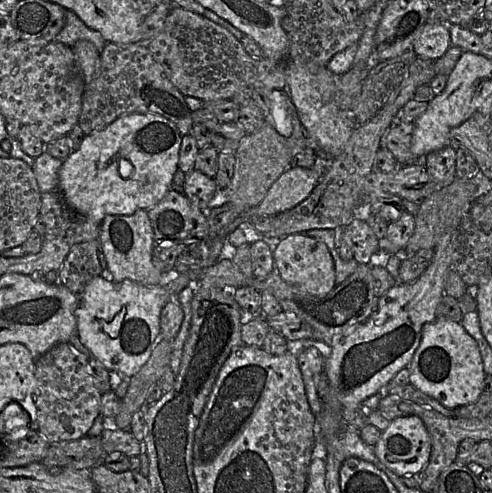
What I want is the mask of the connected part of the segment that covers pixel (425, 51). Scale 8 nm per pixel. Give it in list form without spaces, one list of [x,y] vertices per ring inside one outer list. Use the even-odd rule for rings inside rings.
[[[426,22],[414,39],[411,50],[417,57],[435,61],[441,58],[451,45],[448,23]]]

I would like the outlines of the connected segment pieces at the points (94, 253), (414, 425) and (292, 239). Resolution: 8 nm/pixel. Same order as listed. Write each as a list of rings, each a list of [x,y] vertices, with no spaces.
[[[99,239],[74,245],[58,271],[62,286],[79,295],[92,279],[100,277],[99,251]]]
[[[415,415],[390,421],[374,446],[379,460],[397,476],[417,476],[431,455],[431,436]]]
[[[302,233],[291,234],[280,239],[273,250],[273,259],[282,279],[289,284],[304,288],[314,296],[323,297],[330,293],[336,286],[335,266],[326,244]]]

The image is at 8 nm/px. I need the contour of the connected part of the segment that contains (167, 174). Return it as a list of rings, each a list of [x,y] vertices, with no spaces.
[[[125,114],[105,128],[84,137],[79,149],[63,161],[58,190],[69,208],[99,224],[107,215],[148,211],[171,189],[172,179],[178,170],[181,140],[176,125],[160,114]]]

